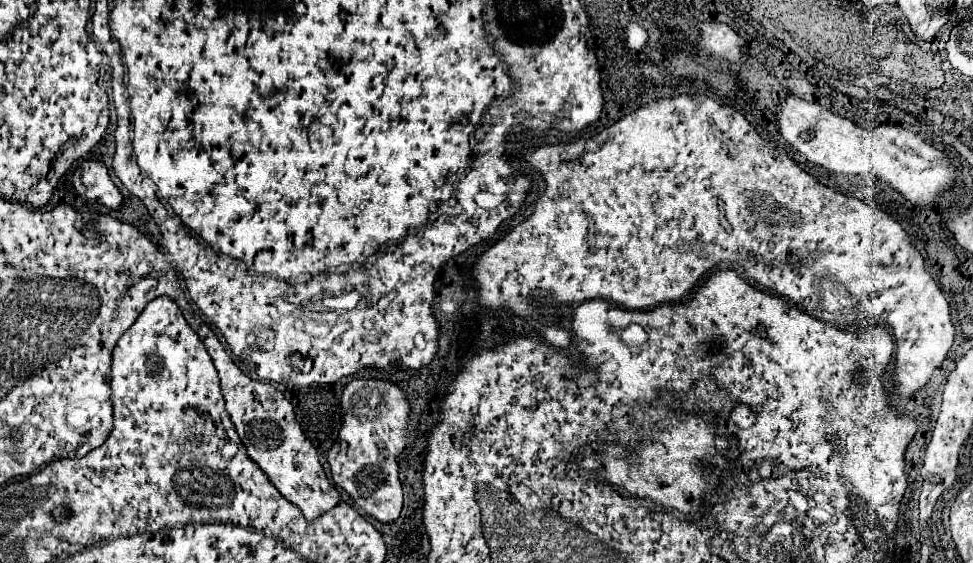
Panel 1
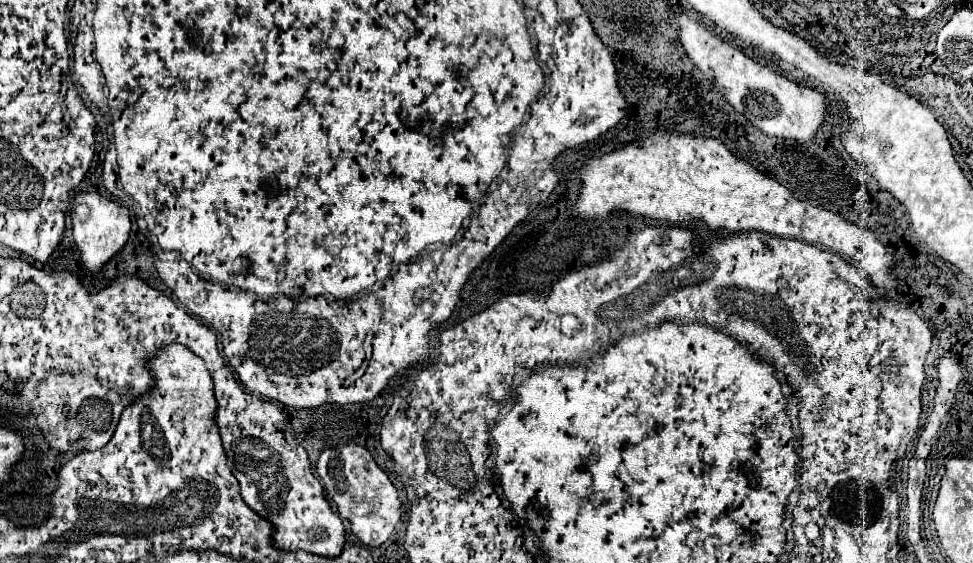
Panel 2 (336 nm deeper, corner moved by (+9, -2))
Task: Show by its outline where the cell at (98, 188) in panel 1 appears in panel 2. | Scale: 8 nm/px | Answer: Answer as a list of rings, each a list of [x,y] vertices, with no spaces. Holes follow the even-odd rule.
[[[79,191],[75,195],[73,205],[71,205],[71,221],[73,221],[73,237],[81,251],[83,265],[91,273],[97,273],[117,251],[121,251],[121,247],[129,239],[131,221],[129,221],[127,207],[95,191]]]

